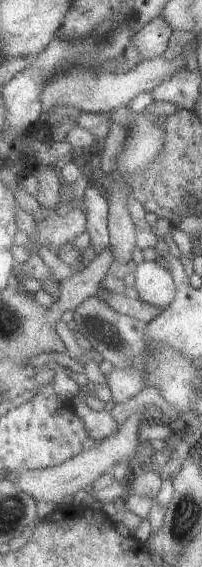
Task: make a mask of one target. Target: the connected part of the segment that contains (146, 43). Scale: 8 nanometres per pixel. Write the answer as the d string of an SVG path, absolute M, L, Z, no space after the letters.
M163 16L147 24L134 36L142 60L165 54L170 49L173 34L175 34L175 28Z

